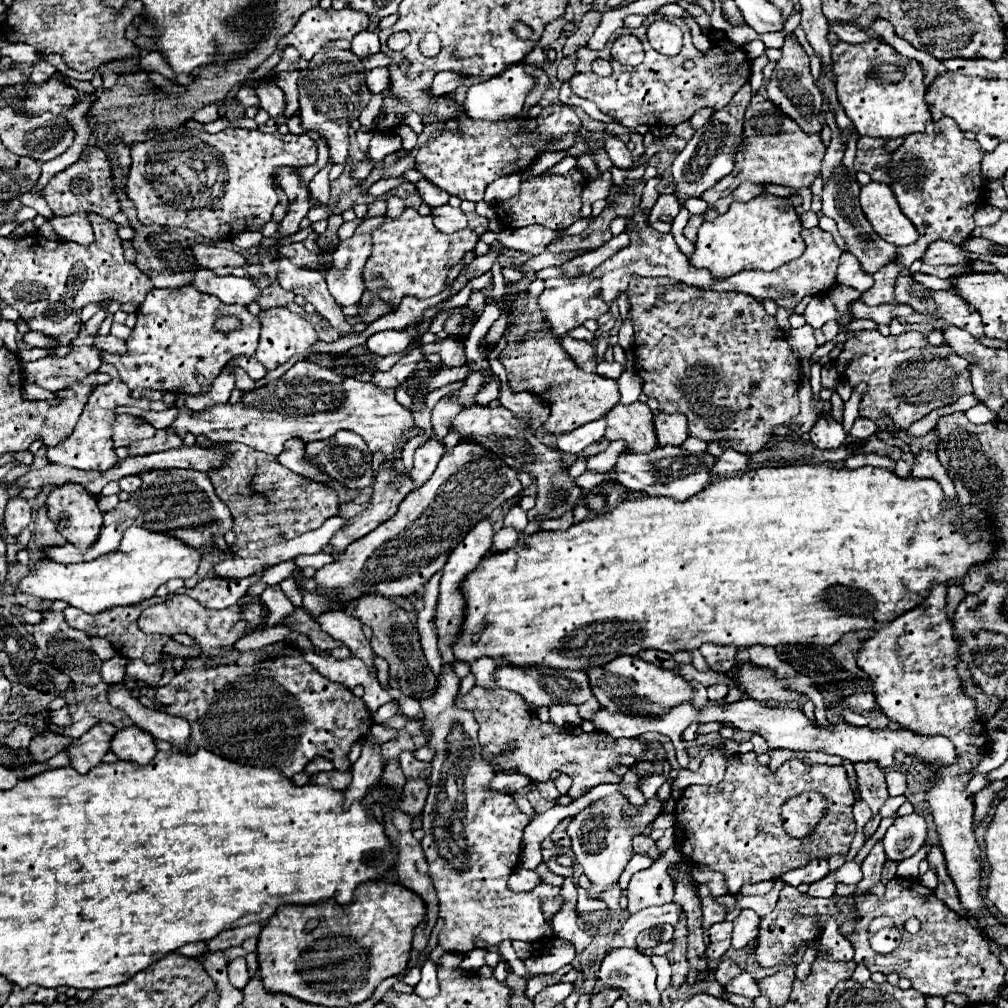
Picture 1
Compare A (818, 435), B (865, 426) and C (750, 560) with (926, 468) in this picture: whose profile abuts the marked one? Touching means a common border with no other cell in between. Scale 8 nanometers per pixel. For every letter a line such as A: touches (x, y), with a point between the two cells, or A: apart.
A: apart
B: apart
C: touches (934, 481)

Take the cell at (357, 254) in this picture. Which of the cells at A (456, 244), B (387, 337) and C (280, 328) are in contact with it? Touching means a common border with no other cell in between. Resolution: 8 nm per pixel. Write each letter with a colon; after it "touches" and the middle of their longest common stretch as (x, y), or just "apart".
A: touches (367, 257)
B: apart
C: apart

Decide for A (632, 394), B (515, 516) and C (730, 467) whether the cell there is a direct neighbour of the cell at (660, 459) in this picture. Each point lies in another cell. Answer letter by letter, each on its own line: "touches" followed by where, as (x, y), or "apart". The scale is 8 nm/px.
A: apart
B: apart
C: touches (714, 466)

